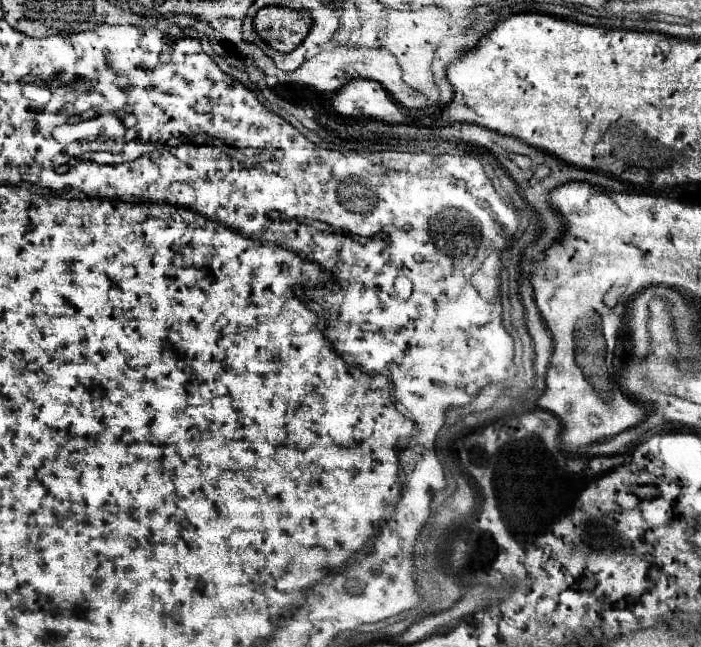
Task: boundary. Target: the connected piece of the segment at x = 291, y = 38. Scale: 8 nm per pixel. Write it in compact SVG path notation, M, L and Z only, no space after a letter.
M266 6L254 16L258 34L278 52L290 52L302 44L310 28L306 10L286 10L286 6Z

